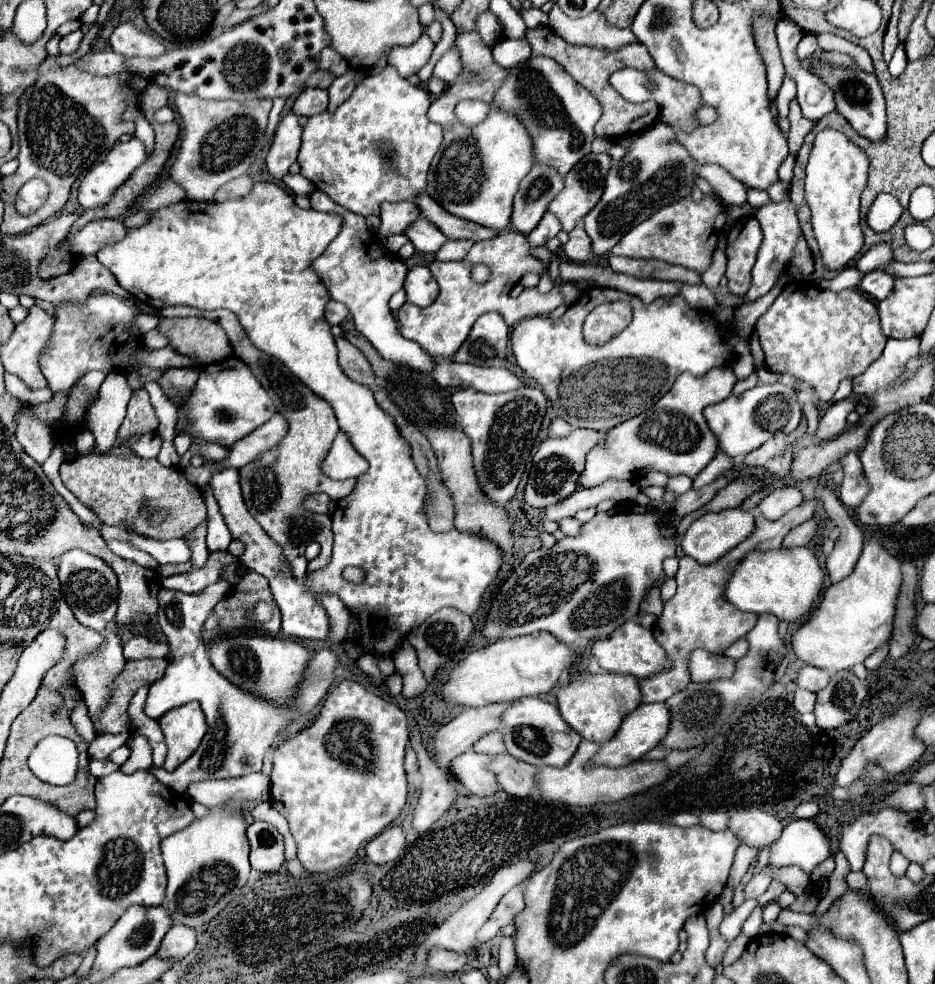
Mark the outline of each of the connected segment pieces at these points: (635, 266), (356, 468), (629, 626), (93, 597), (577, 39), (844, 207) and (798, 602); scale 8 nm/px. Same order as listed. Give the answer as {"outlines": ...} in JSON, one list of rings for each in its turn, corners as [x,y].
{"outlines":[[[[609,254],[607,264],[615,272],[623,272],[635,278],[657,278],[657,280],[681,280],[685,284],[701,284],[701,276],[661,260],[633,260],[633,258],[617,258]]],[[[343,430],[337,432],[329,454],[325,456],[321,470],[331,480],[345,480],[345,478],[357,478],[367,470],[367,460],[353,448],[347,434]]],[[[629,620],[625,622],[621,628],[617,628],[611,636],[597,640],[591,648],[593,656],[597,658],[599,666],[607,672],[623,672],[623,674],[631,674],[635,678],[647,678],[663,668],[669,668],[669,660],[665,656],[665,650],[657,644],[655,636],[651,630],[643,628],[639,622]]],[[[71,550],[63,556],[59,556],[55,560],[59,564],[59,582],[61,582],[61,590],[63,596],[69,604],[69,608],[73,610],[75,618],[87,626],[93,628],[97,632],[105,630],[107,622],[111,622],[115,618],[117,612],[117,596],[119,596],[119,586],[117,586],[117,574],[113,572],[113,568],[109,568],[105,564],[105,560],[87,554],[83,550]]],[[[555,4],[549,12],[549,26],[573,46],[597,46],[601,50],[617,52],[619,48],[637,42],[629,28],[619,30],[609,26],[601,12],[591,12],[589,16],[571,20]]],[[[823,130],[817,134],[805,178],[805,196],[813,216],[815,238],[819,242],[823,266],[827,270],[841,272],[863,248],[859,196],[867,184],[869,160],[865,152],[847,140],[837,130]]],[[[777,548],[769,552],[749,552],[733,570],[725,584],[725,600],[733,602],[743,612],[771,612],[779,620],[795,622],[805,616],[817,600],[823,586],[823,570],[817,556],[805,548]]]]}

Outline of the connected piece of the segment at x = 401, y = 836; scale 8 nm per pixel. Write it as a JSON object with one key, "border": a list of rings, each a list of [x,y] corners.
{"border":[[[389,826],[379,836],[375,836],[367,846],[367,856],[375,864],[385,864],[395,860],[405,848],[405,830],[403,826]]]}

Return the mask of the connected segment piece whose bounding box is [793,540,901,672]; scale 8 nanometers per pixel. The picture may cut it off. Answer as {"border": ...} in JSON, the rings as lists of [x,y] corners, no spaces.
{"border":[[[877,540],[865,542],[853,572],[823,592],[821,604],[793,634],[793,652],[805,664],[827,672],[839,672],[863,662],[879,644],[891,638],[899,586],[901,562],[881,548]]]}

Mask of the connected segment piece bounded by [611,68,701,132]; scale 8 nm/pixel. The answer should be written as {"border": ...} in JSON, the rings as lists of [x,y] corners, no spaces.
{"border":[[[657,68],[639,72],[639,70],[619,70],[611,76],[611,84],[615,86],[615,90],[629,102],[645,102],[645,100],[655,100],[659,104],[661,110],[661,120],[675,124],[679,130],[693,130],[697,128],[697,122],[693,120],[693,112],[701,106],[701,98],[699,98],[699,90],[693,88],[691,84],[679,82],[675,78],[669,78],[667,74],[659,72]]]}

